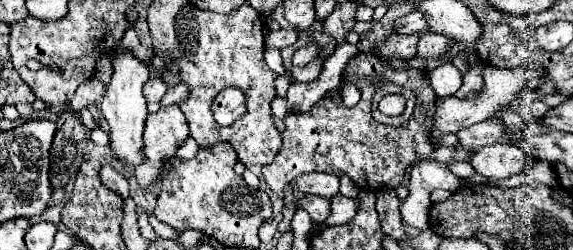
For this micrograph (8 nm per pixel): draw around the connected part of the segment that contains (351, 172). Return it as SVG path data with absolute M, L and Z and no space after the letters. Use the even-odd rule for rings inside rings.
M359 53L349 63L347 69L355 73L353 81L361 89L361 83L379 83L379 79L387 79L391 83L397 83L405 89L411 89L417 95L417 105L413 111L413 117L401 125L381 125L371 119L371 95L363 93L361 101L355 107L345 107L341 99L331 99L325 95L321 101L317 101L307 113L295 115L289 113L285 117L285 131L283 147L277 155L277 159L271 165L263 167L263 175L267 179L267 185L279 197L284 198L283 189L287 183L297 179L303 173L321 171L321 173L335 173L339 175L345 171L359 189L379 189L379 187L399 187L405 175L405 169L417 161L427 159L433 153L433 147L429 147L429 133L433 127L433 115L435 115L435 101L437 95L431 87L429 77L419 69L407 69L399 71L385 63L381 63L373 53Z

